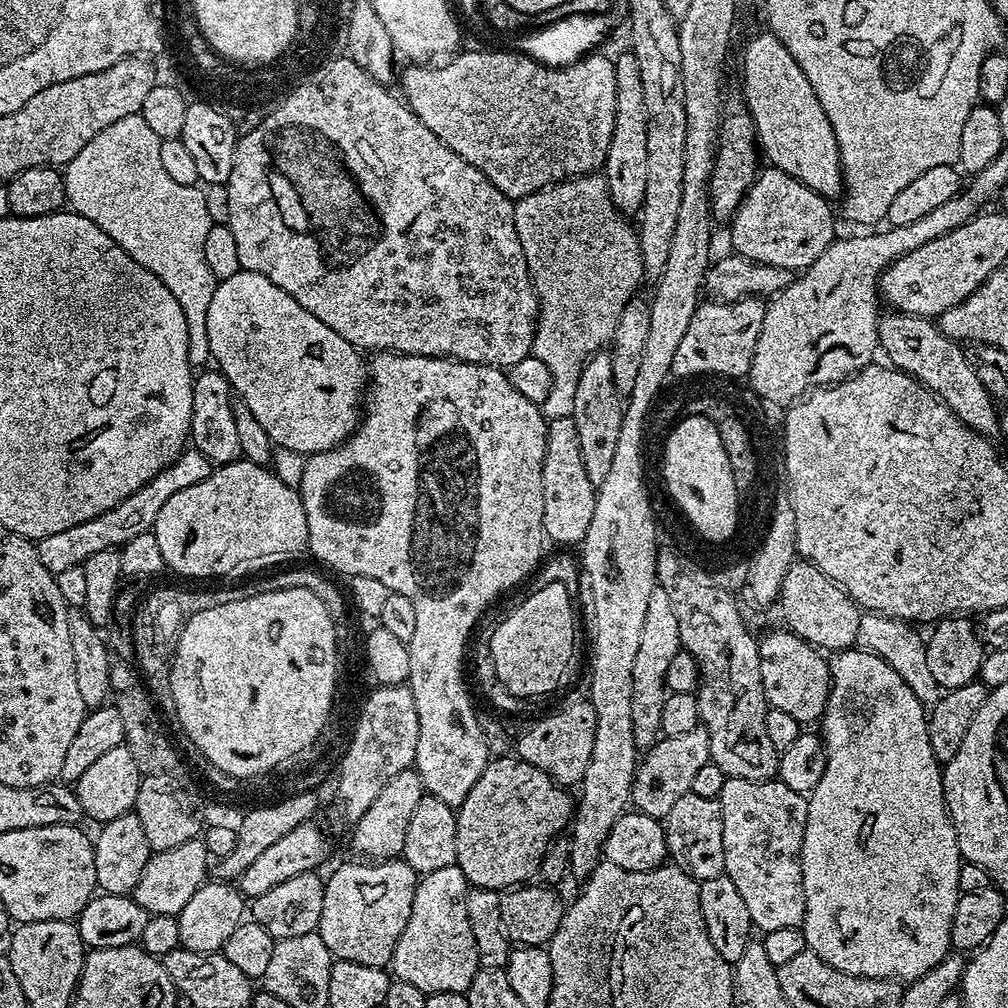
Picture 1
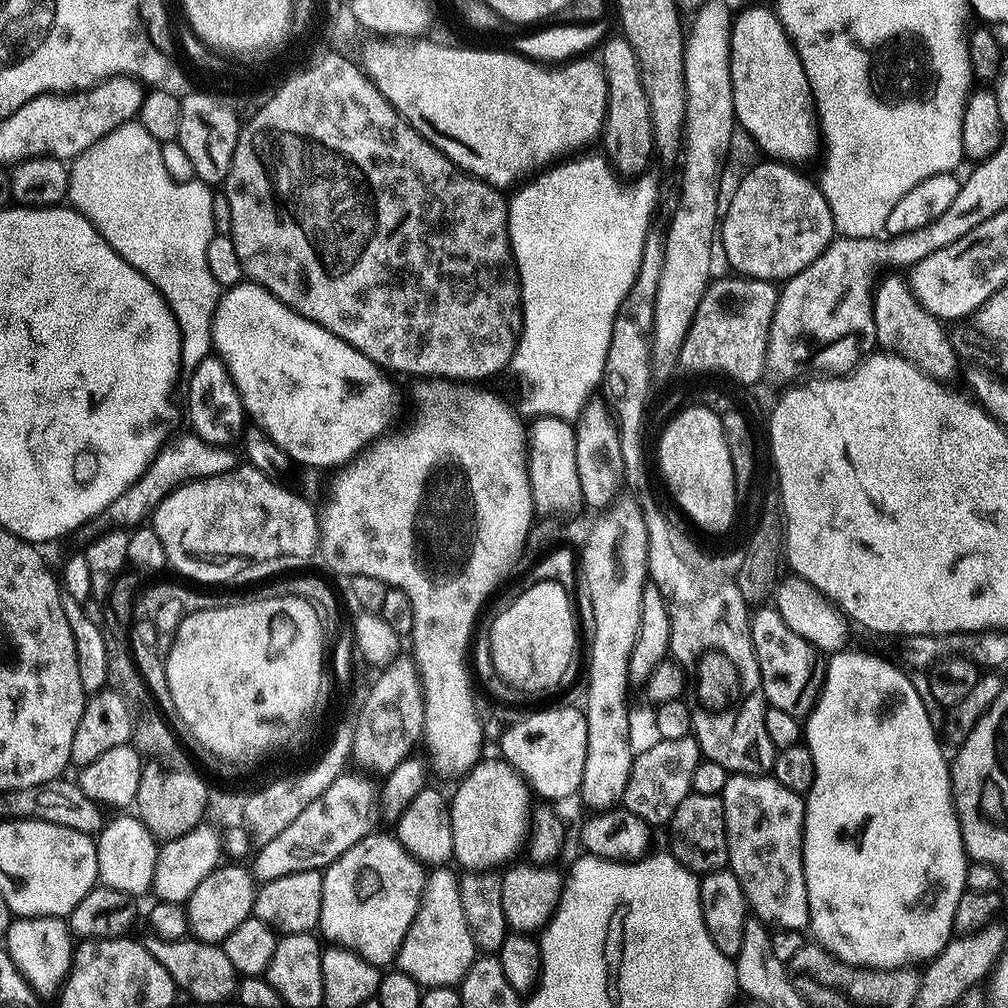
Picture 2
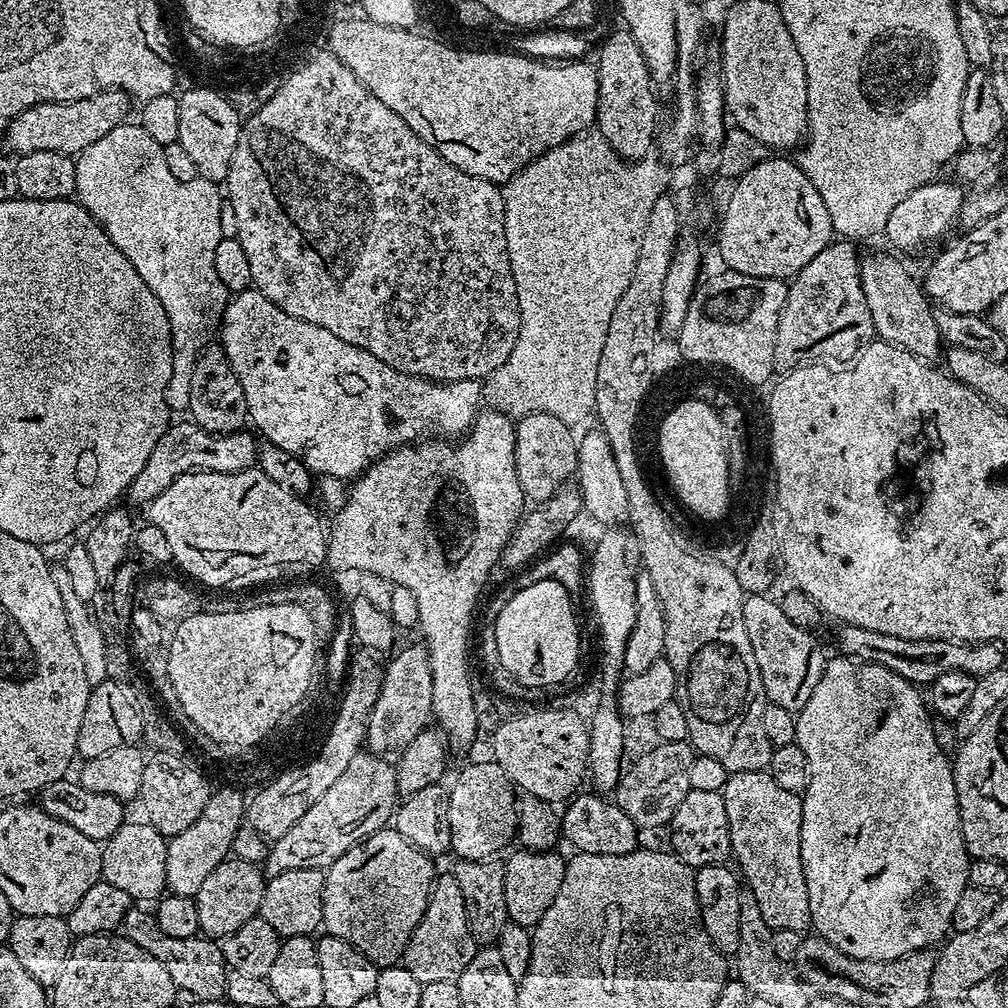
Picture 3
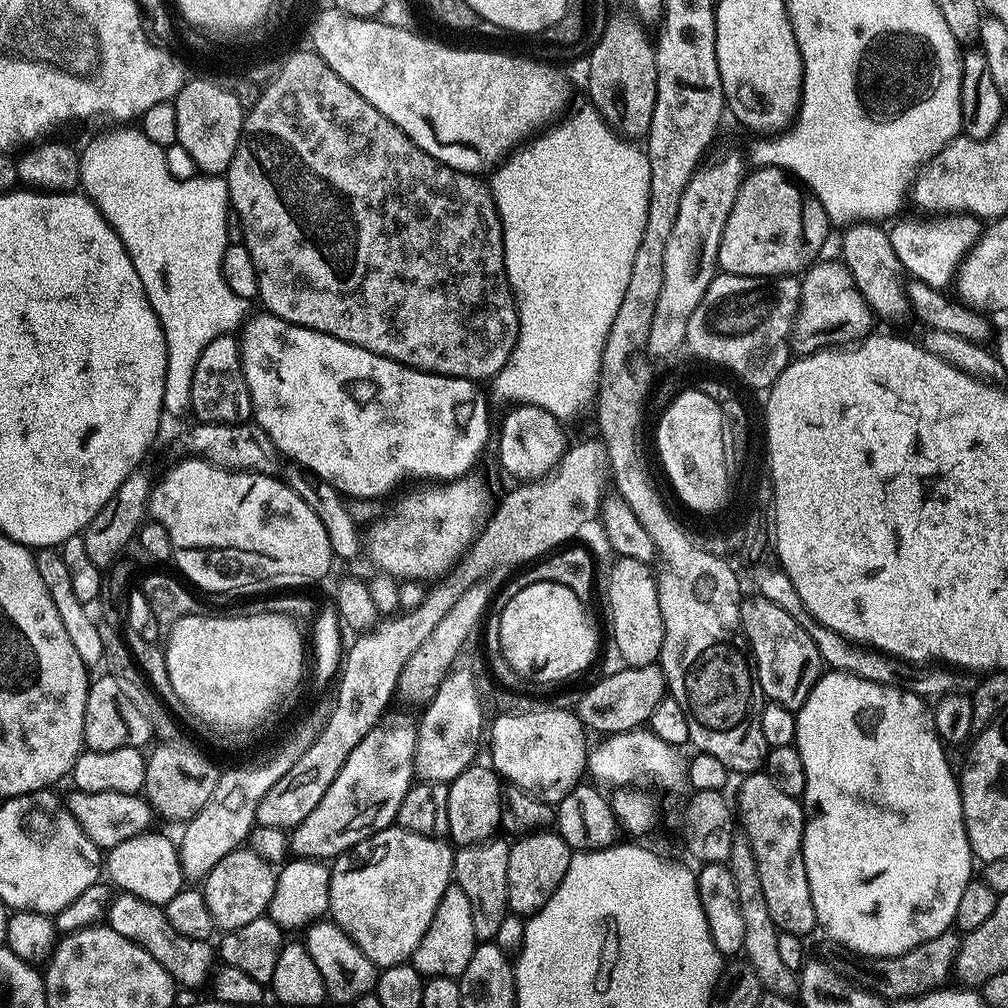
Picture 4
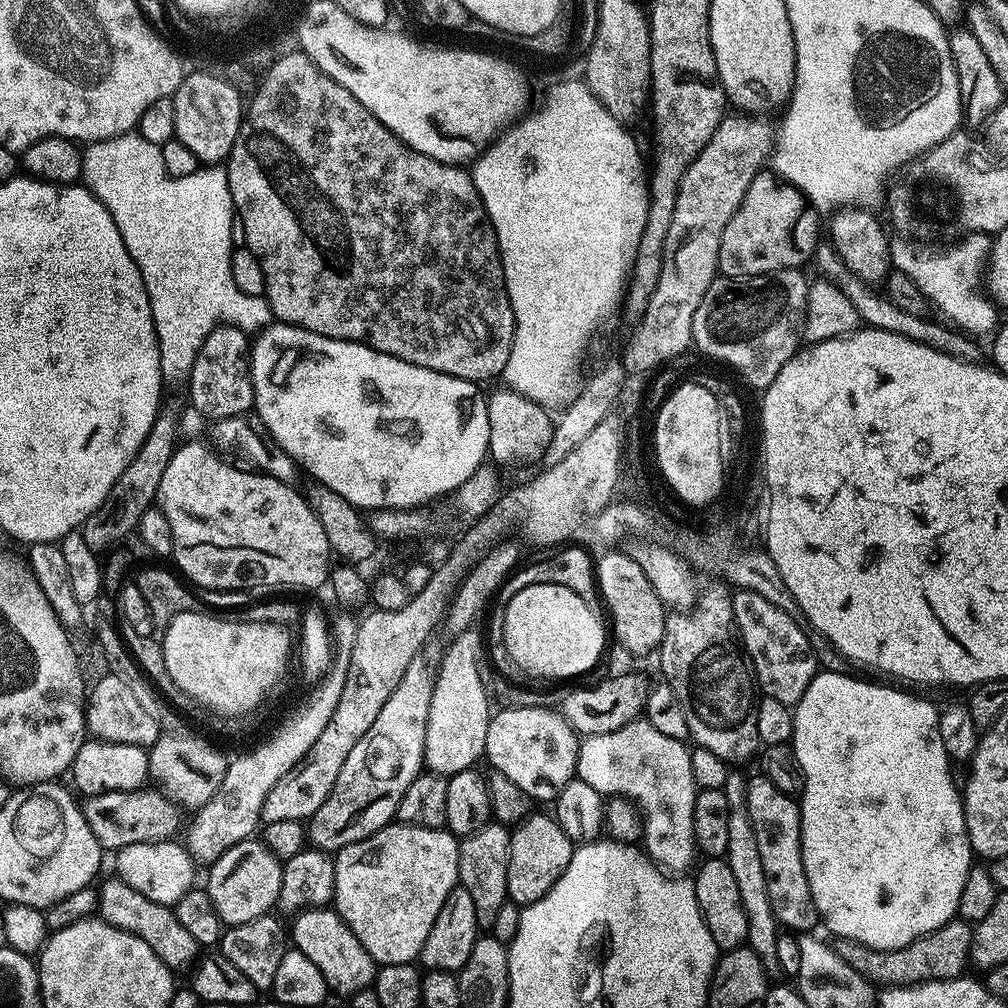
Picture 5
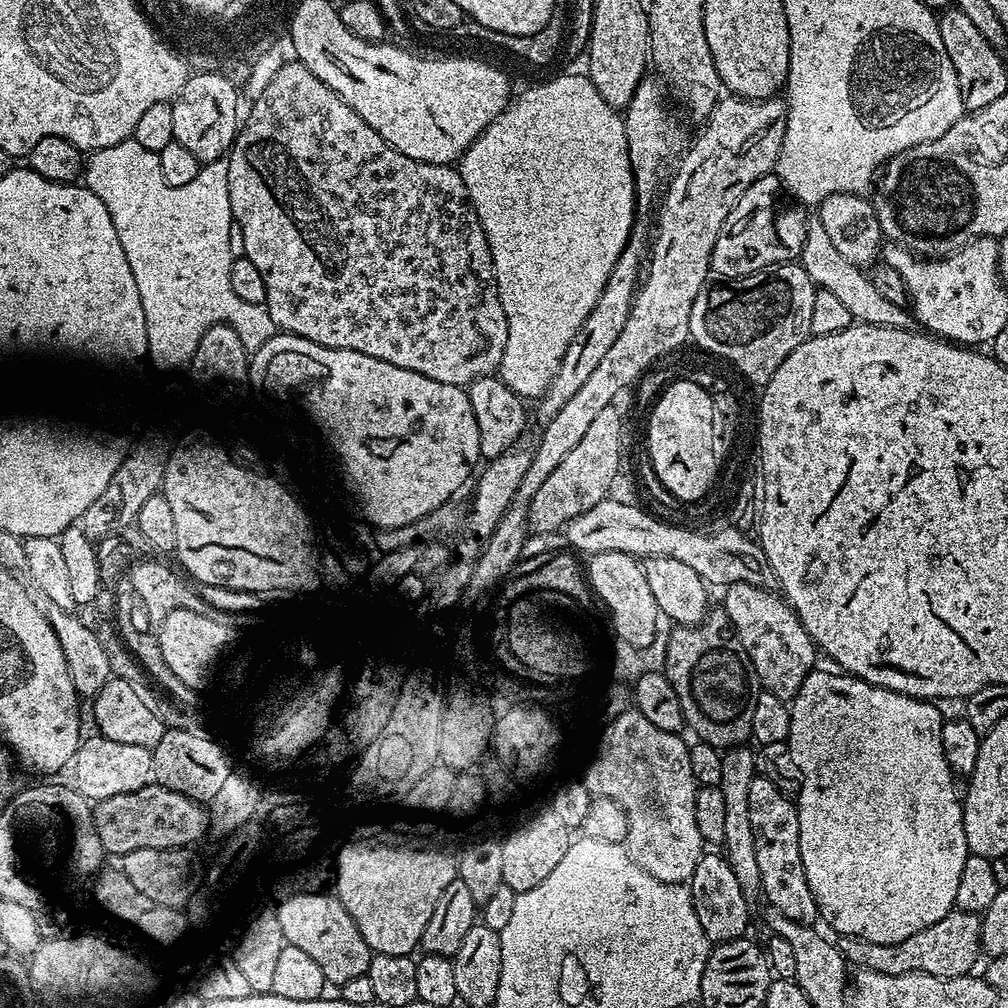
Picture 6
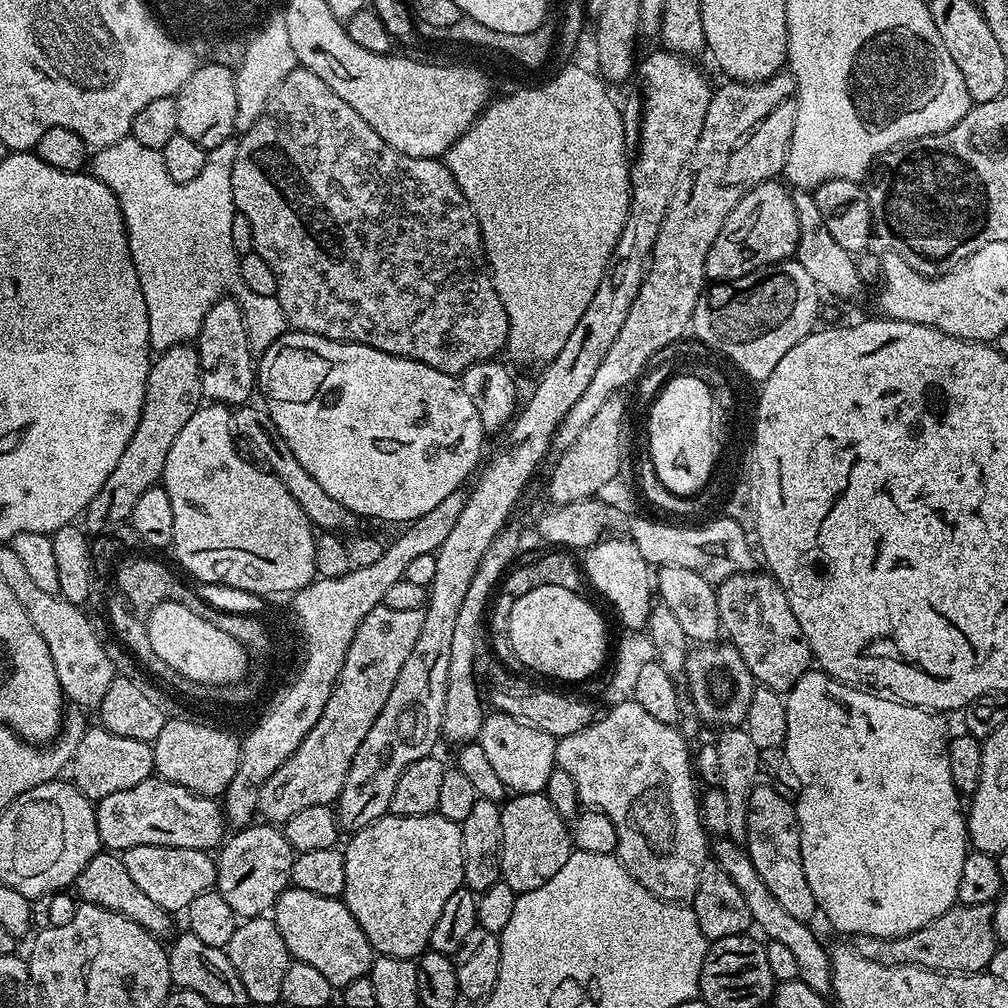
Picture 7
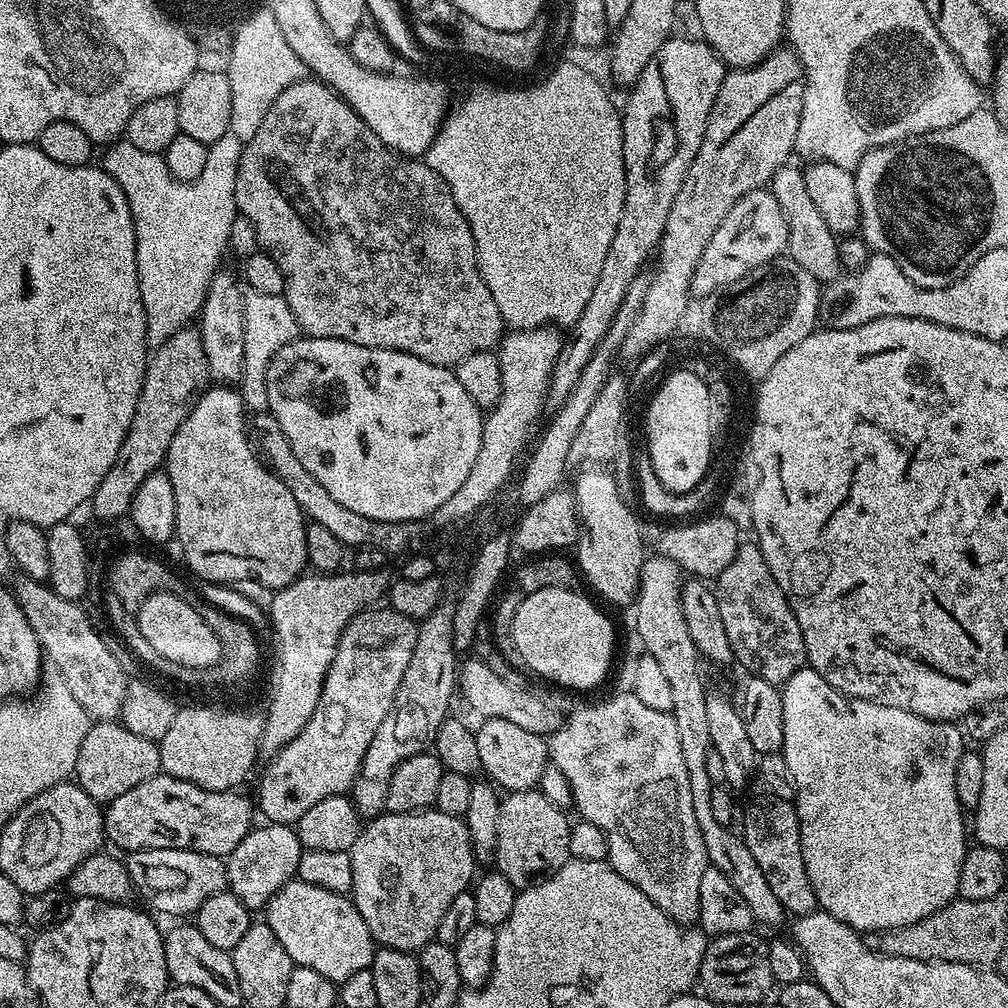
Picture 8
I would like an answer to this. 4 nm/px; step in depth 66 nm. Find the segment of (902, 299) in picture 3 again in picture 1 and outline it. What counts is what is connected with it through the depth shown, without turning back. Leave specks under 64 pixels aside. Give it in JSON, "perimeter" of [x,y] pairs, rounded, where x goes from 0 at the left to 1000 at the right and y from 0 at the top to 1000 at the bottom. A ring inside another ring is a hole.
{"perimeter":[[[888,308],[874,313],[871,317],[873,326],[872,344],[881,352],[880,360],[886,365],[905,373],[918,385],[922,385],[938,404],[971,433],[988,435],[992,433],[992,409],[989,398],[974,383],[968,362],[955,349],[947,337],[938,335],[935,327],[922,314],[903,313]]]}

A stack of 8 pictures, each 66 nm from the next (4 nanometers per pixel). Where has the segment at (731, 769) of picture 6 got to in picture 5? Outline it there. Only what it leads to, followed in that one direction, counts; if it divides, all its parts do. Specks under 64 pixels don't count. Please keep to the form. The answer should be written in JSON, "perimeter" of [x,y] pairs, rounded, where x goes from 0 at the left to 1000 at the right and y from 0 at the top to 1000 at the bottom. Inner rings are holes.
{"perimeter":[[[730,768],[723,769],[720,785],[722,787],[722,826],[720,835],[722,843],[720,852],[724,864],[728,866],[728,876],[732,878],[732,887],[736,891],[736,903],[740,903],[742,916],[741,939],[748,942],[759,961],[766,962],[771,959],[772,931],[774,925],[770,915],[770,908],[764,899],[764,887],[760,883],[760,867],[756,863],[756,847],[752,847],[752,835],[748,831],[748,821],[742,811],[742,803],[738,801],[739,779],[734,778]]]}

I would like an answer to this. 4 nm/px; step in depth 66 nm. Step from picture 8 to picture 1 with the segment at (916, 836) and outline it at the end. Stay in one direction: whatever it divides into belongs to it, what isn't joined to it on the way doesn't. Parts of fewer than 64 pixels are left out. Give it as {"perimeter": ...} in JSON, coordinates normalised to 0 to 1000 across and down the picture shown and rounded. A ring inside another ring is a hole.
{"perimeter":[[[846,641],[837,646],[830,646],[824,652],[823,662],[825,684],[815,711],[815,719],[817,718],[815,733],[819,743],[817,767],[815,776],[812,776],[810,783],[802,790],[802,811],[794,848],[796,879],[800,887],[800,907],[796,920],[802,936],[801,943],[812,946],[812,950],[815,950],[815,954],[827,958],[827,962],[835,962],[835,966],[904,974],[915,970],[923,962],[927,962],[941,948],[944,940],[942,919],[946,911],[946,899],[954,887],[950,879],[950,863],[954,854],[946,827],[946,819],[940,810],[940,801],[937,795],[935,759],[927,752],[927,744],[923,744],[919,705],[911,692],[907,690],[903,680],[900,680],[891,671],[891,667],[887,665],[886,661],[881,660],[875,653],[865,648],[853,647]]]}

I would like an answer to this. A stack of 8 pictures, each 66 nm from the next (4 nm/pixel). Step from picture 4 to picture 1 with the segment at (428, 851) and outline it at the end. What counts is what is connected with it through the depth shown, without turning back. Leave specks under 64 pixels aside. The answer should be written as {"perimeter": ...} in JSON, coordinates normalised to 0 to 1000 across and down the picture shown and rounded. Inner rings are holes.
{"perimeter":[[[400,851],[357,856],[361,857],[341,857],[329,870],[321,873],[319,911],[313,924],[333,952],[384,961],[389,955],[391,938],[395,938],[395,931],[399,931],[399,923],[403,923],[403,911],[407,911],[415,867]]]}

